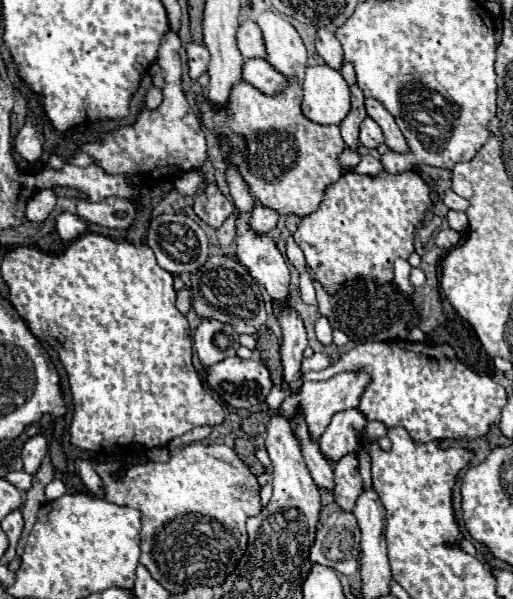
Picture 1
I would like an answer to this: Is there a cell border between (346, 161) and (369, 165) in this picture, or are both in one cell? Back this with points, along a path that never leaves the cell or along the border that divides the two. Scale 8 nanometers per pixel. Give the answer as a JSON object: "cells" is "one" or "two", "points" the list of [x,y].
{"cells":"two","points":[[353,170],[354,168],[356,168],[356,166],[358,166],[358,164],[360,164],[362,155]]}

